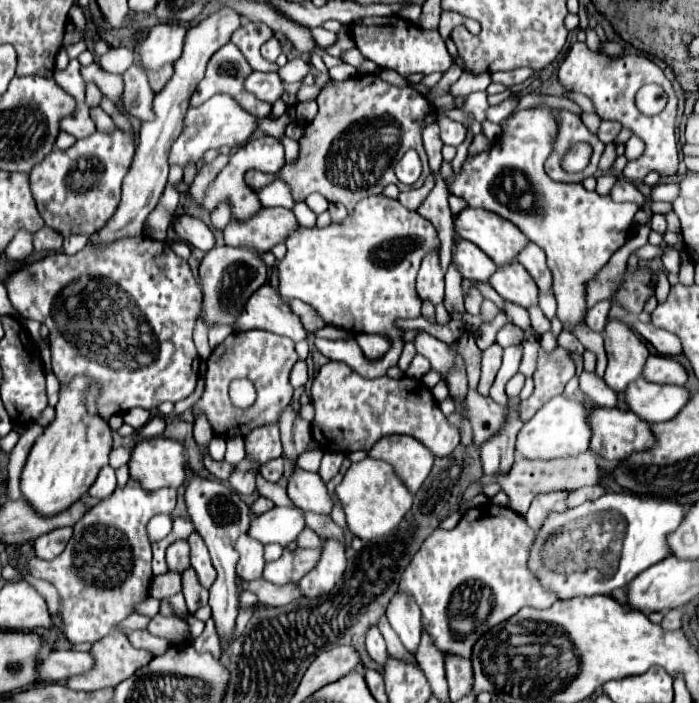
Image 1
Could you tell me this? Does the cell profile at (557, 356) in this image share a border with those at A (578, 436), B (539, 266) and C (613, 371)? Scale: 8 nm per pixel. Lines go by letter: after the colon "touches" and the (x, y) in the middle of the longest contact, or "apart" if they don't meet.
A: touches (542, 405)
B: apart
C: apart

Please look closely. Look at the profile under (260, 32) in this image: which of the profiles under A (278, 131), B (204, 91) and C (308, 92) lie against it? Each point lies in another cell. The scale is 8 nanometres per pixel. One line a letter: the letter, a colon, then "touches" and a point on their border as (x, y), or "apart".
A: apart
B: touches (242, 54)
C: apart

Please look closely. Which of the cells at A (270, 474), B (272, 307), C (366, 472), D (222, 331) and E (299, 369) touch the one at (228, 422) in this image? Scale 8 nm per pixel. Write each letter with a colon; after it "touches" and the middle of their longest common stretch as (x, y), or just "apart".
A: apart
B: touches (267, 331)
C: apart
D: touches (222, 341)
E: touches (292, 367)

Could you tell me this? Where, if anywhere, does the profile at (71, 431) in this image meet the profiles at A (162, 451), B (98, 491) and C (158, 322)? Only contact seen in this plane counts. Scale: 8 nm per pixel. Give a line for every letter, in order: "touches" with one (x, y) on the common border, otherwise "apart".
A: apart
B: touches (96, 477)
C: touches (97, 396)

